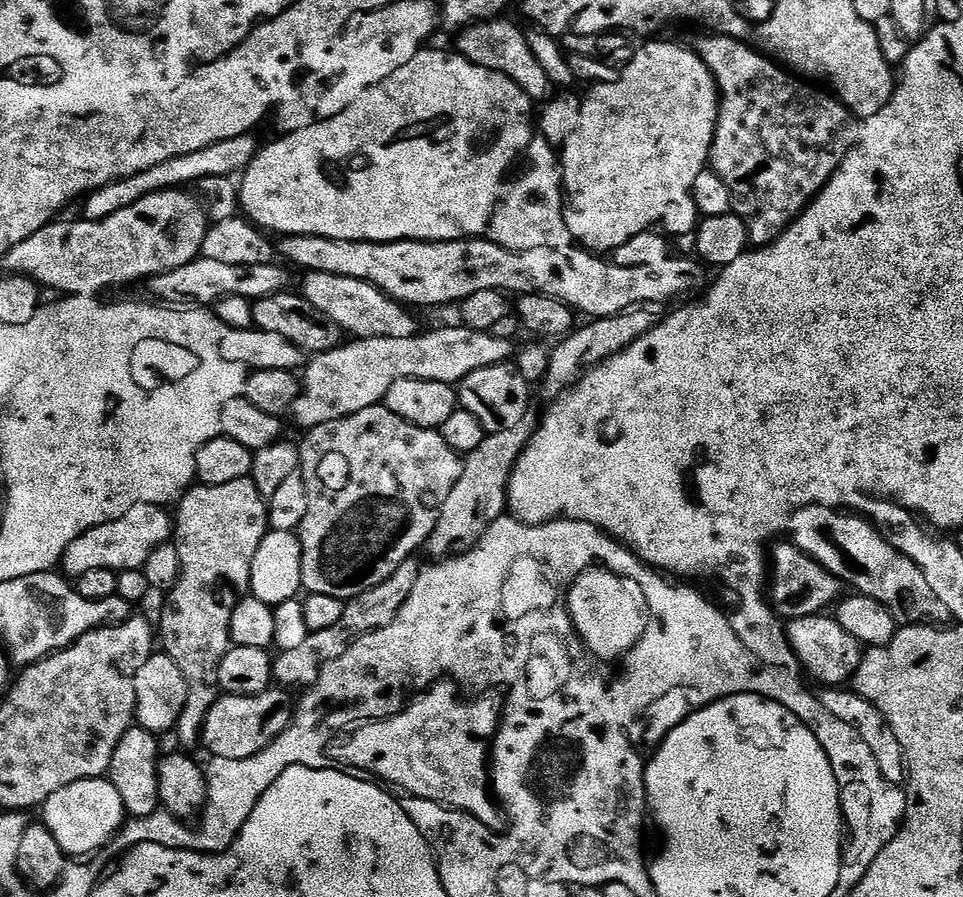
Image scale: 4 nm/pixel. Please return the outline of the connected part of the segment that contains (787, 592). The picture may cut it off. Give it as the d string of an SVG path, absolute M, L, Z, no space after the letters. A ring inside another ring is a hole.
M791 542L777 543L770 552L770 584L772 580L771 607L777 616L791 622L807 616L818 616L827 613L841 599L842 581L819 564L813 556L797 548Z

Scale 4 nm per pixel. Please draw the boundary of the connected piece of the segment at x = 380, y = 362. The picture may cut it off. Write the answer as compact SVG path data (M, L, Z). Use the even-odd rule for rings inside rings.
M463 326L440 328L437 332L410 338L352 338L341 343L339 348L315 353L303 365L300 395L292 403L290 416L296 419L301 430L317 428L381 403L390 386L402 378L433 380L456 386L466 378L466 374L474 374L474 370L509 363L514 356L512 346L512 340L498 338L491 331L479 332Z

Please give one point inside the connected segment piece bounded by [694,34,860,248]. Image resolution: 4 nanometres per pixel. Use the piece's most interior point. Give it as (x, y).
(778, 141)

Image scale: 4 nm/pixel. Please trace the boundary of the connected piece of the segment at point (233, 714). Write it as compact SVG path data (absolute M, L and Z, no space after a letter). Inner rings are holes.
M273 686L267 692L253 696L221 695L214 706L210 706L210 714L206 714L203 747L208 747L215 758L231 760L250 758L266 750L266 746L278 739L292 721L294 700L287 694L289 693L283 687Z

